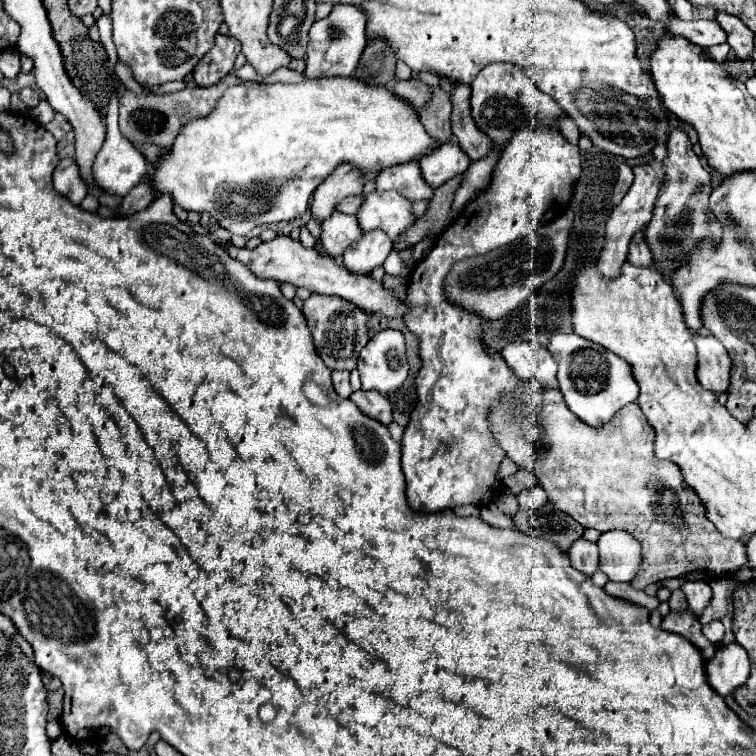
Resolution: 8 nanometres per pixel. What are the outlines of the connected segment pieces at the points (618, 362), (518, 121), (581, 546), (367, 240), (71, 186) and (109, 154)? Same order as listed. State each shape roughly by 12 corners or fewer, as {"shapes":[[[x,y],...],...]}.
{"shapes":[[[555,334],[565,404],[603,426],[635,402],[629,364],[577,334]],[[515,64],[471,84],[477,126],[495,144],[555,128],[559,104]],[[585,538],[569,548],[571,564],[593,576],[599,568],[597,544]],[[383,230],[365,232],[343,254],[351,272],[371,274],[393,250]],[[61,160],[53,172],[53,186],[73,204],[87,196],[75,160]],[[117,96],[107,104],[107,138],[93,180],[125,196],[147,174],[145,156],[117,126]]]}

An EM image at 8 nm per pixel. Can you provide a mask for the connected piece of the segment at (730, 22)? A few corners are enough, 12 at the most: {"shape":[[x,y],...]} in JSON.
{"shape":[[727,12],[715,20],[725,30],[737,56],[751,54],[753,32]]}

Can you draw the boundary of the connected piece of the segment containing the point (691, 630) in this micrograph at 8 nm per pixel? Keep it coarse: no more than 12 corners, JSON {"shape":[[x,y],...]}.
{"shape":[[669,612],[661,628],[687,638],[706,661],[717,651],[691,612]]}

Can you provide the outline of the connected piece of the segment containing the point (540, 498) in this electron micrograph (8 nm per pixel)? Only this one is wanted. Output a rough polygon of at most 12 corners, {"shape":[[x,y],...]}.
{"shape":[[541,486],[523,490],[519,510],[537,510],[547,504]]}

